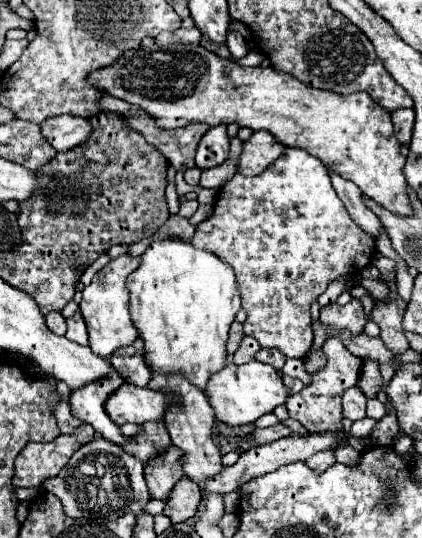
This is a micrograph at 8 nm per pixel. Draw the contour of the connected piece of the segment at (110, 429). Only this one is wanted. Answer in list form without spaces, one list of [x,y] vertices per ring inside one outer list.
[[[114,372],[114,376],[106,376],[106,380],[100,380],[98,384],[88,384],[86,388],[78,388],[78,392],[72,390],[68,400],[72,416],[90,424],[102,438],[112,440],[116,444],[124,444],[126,438],[120,434],[120,428],[104,412],[104,402],[122,384],[124,378],[118,376],[118,372]]]

